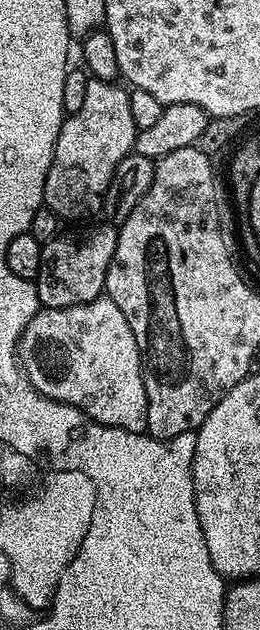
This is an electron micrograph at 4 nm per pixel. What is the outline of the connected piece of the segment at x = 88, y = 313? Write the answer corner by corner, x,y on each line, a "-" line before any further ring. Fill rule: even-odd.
107,296
67,308
38,309
17,342
25,379
56,402
77,406
94,422
146,433
147,392
141,375
141,353
127,316

